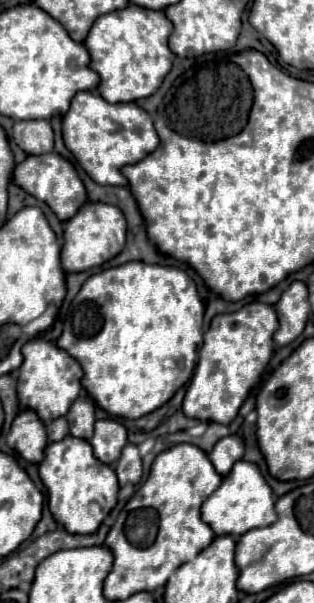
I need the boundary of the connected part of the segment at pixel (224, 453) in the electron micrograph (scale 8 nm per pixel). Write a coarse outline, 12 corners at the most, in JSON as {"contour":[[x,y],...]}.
{"contour":[[227,435],[215,443],[209,459],[219,475],[227,475],[243,457],[243,439]]}

